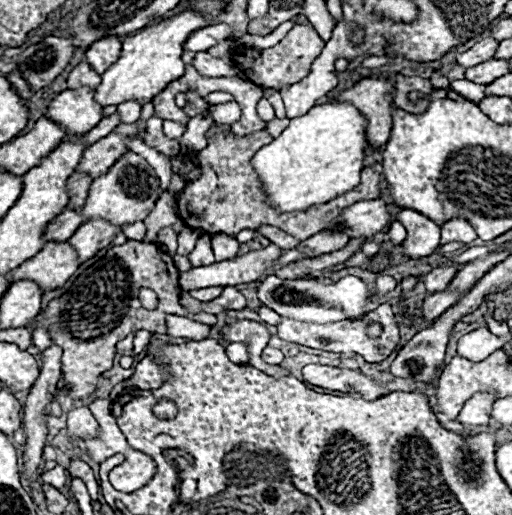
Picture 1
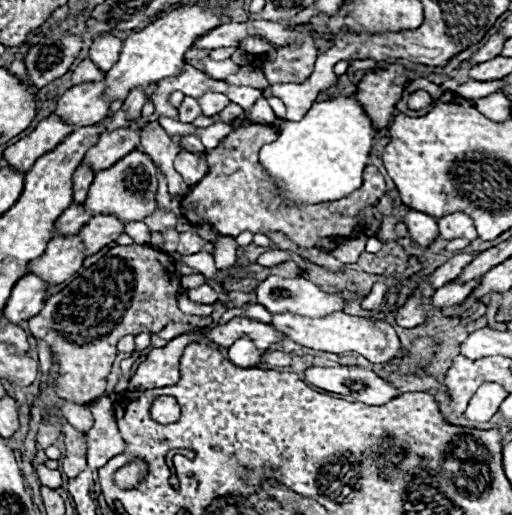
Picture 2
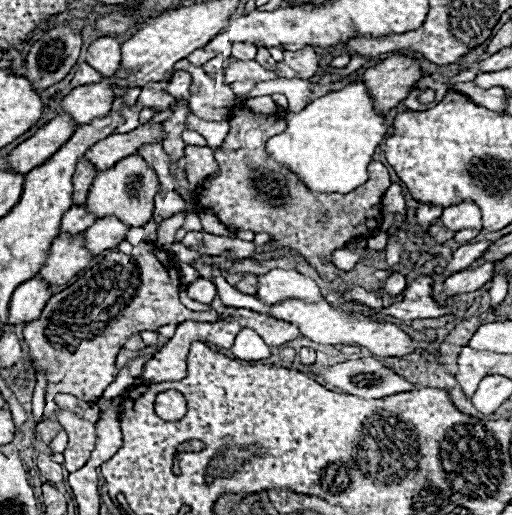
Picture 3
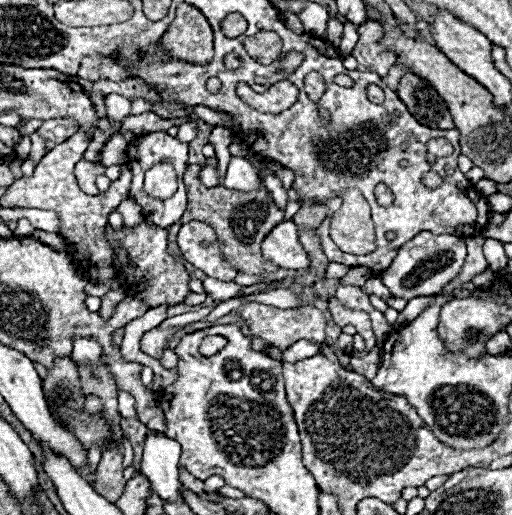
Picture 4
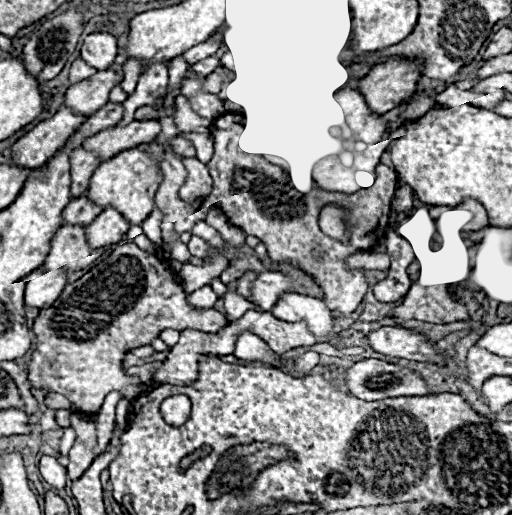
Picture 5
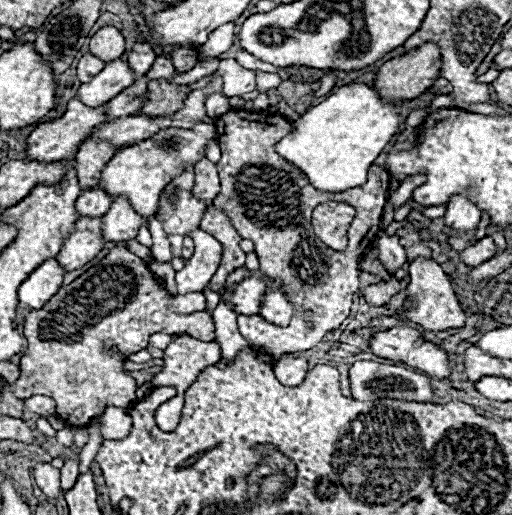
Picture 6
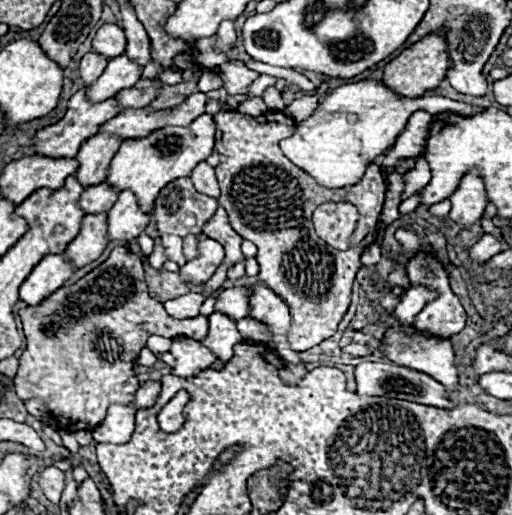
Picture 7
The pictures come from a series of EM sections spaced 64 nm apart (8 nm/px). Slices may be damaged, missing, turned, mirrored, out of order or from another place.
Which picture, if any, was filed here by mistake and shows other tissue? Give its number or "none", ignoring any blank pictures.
4

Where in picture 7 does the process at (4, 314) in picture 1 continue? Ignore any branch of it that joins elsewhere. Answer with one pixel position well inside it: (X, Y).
(54, 270)

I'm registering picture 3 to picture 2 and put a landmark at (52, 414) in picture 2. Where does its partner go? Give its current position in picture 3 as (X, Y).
(55, 408)

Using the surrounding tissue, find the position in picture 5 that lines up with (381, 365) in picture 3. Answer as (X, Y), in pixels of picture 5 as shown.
(386, 368)

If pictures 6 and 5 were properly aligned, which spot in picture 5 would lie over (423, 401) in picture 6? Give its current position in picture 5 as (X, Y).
(431, 398)

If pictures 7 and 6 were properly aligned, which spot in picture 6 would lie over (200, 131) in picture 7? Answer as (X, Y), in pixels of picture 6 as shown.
(200, 131)

